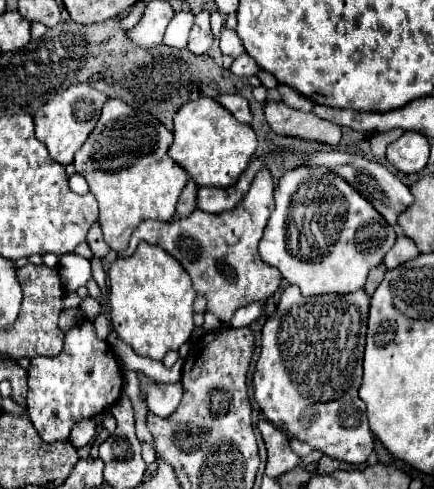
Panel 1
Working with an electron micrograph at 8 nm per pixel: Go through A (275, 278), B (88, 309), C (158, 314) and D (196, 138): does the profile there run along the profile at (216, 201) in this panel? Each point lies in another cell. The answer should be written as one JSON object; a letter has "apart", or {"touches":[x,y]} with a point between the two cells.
{"A":{"touches":[239,201]},"B":"apart","C":"apart","D":{"touches":[234,184]}}

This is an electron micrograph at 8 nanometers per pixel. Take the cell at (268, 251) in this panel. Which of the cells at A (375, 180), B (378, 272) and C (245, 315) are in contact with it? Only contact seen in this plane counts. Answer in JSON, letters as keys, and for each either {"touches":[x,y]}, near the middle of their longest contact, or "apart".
{"A":{"touches":[354,189]},"B":{"touches":[369,271]},"C":"apart"}

